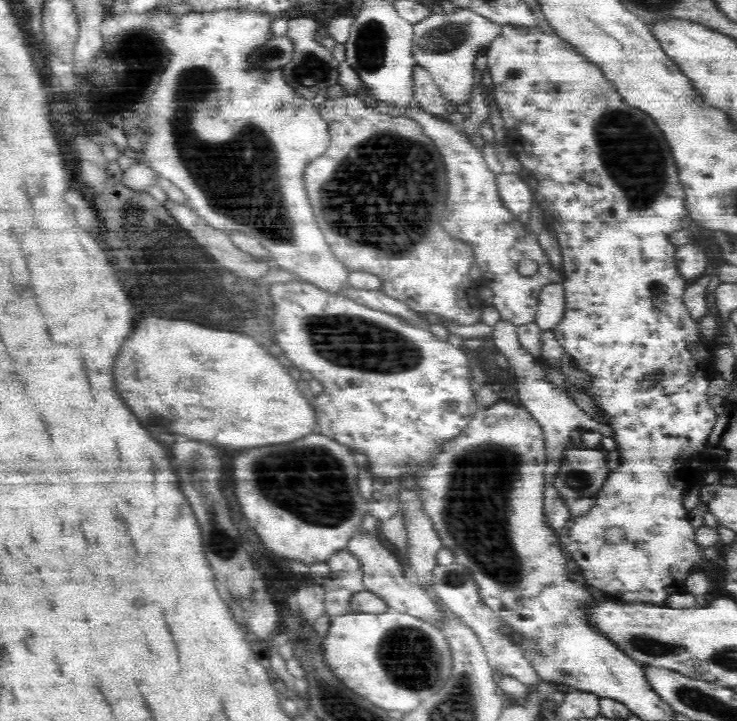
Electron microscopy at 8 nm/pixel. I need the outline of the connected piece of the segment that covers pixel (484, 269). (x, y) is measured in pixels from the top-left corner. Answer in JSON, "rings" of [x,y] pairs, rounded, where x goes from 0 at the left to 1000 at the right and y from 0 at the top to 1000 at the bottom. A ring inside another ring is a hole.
{"rings":[[[562,147],[550,158],[562,162],[577,178],[578,187],[586,191],[594,211],[598,214],[601,229],[607,241],[607,276],[600,295],[600,313],[605,315],[607,323],[634,336],[642,350],[642,363],[654,379],[651,384],[659,388],[659,399],[668,406],[669,424],[676,430],[681,442],[699,451],[718,448],[726,444],[729,413],[734,399],[745,391],[764,393],[768,388],[767,377],[760,372],[752,372],[746,366],[746,358],[741,355],[738,344],[730,337],[730,329],[719,318],[714,307],[706,307],[687,282],[678,275],[672,241],[661,232],[654,211],[636,201],[621,183],[621,178],[597,168],[596,164],[581,161],[574,153]],[[706,361],[726,361],[730,374],[722,383],[708,383],[703,377]]]}

